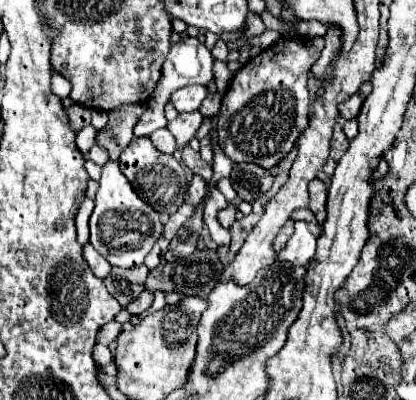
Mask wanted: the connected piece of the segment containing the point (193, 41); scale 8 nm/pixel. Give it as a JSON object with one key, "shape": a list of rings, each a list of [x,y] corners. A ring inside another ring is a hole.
{"shape":[[[185,38],[181,42],[177,42],[175,46],[171,46],[169,50],[169,56],[163,64],[163,70],[161,70],[161,77],[157,88],[153,90],[153,96],[149,98],[149,108],[143,112],[143,116],[139,118],[137,126],[135,126],[135,138],[141,138],[141,136],[151,136],[153,130],[159,130],[167,126],[167,119],[163,114],[163,108],[169,100],[169,96],[183,88],[183,86],[191,86],[191,84],[203,84],[207,86],[211,80],[213,80],[213,58],[211,58],[211,50],[201,44],[197,38]]]}

